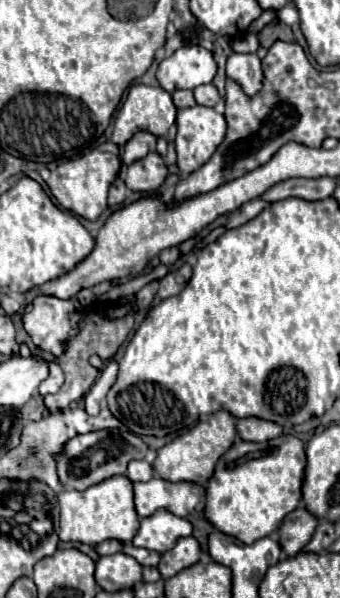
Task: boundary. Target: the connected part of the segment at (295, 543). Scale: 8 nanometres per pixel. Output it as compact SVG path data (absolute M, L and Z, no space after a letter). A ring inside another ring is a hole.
M303 504L297 506L293 512L289 512L277 530L283 552L287 556L301 552L301 548L311 540L315 526L317 520L303 508Z

